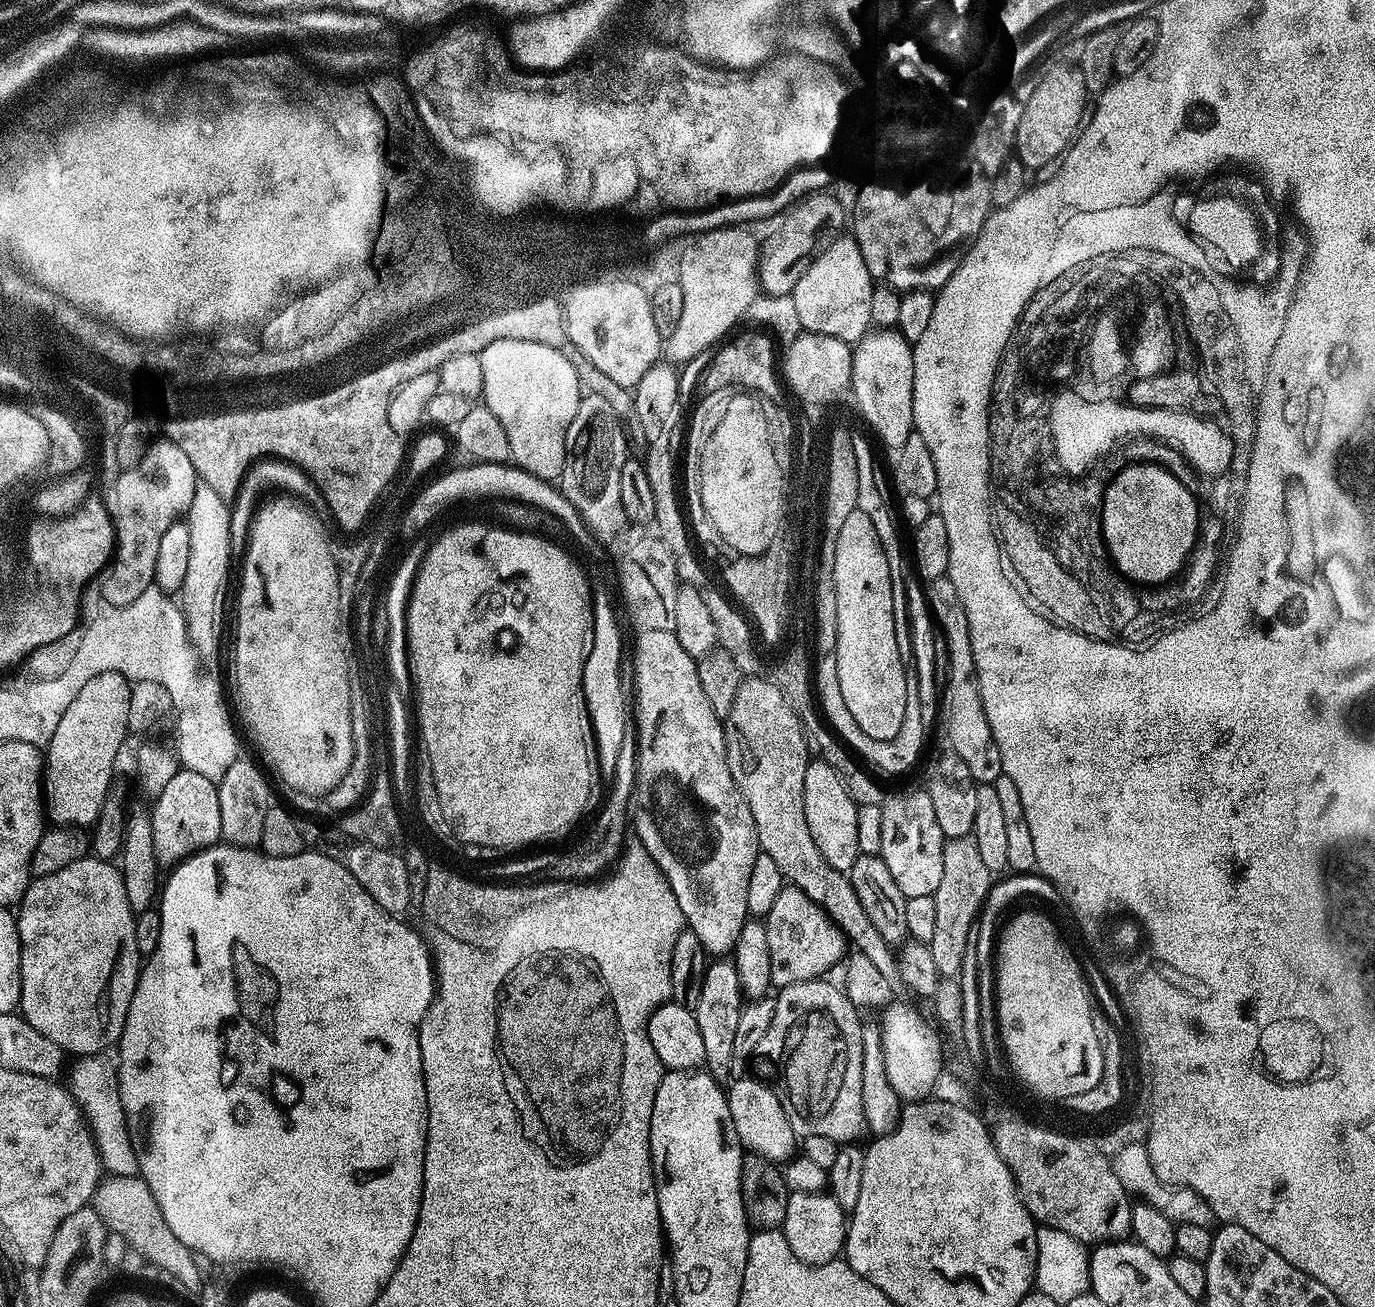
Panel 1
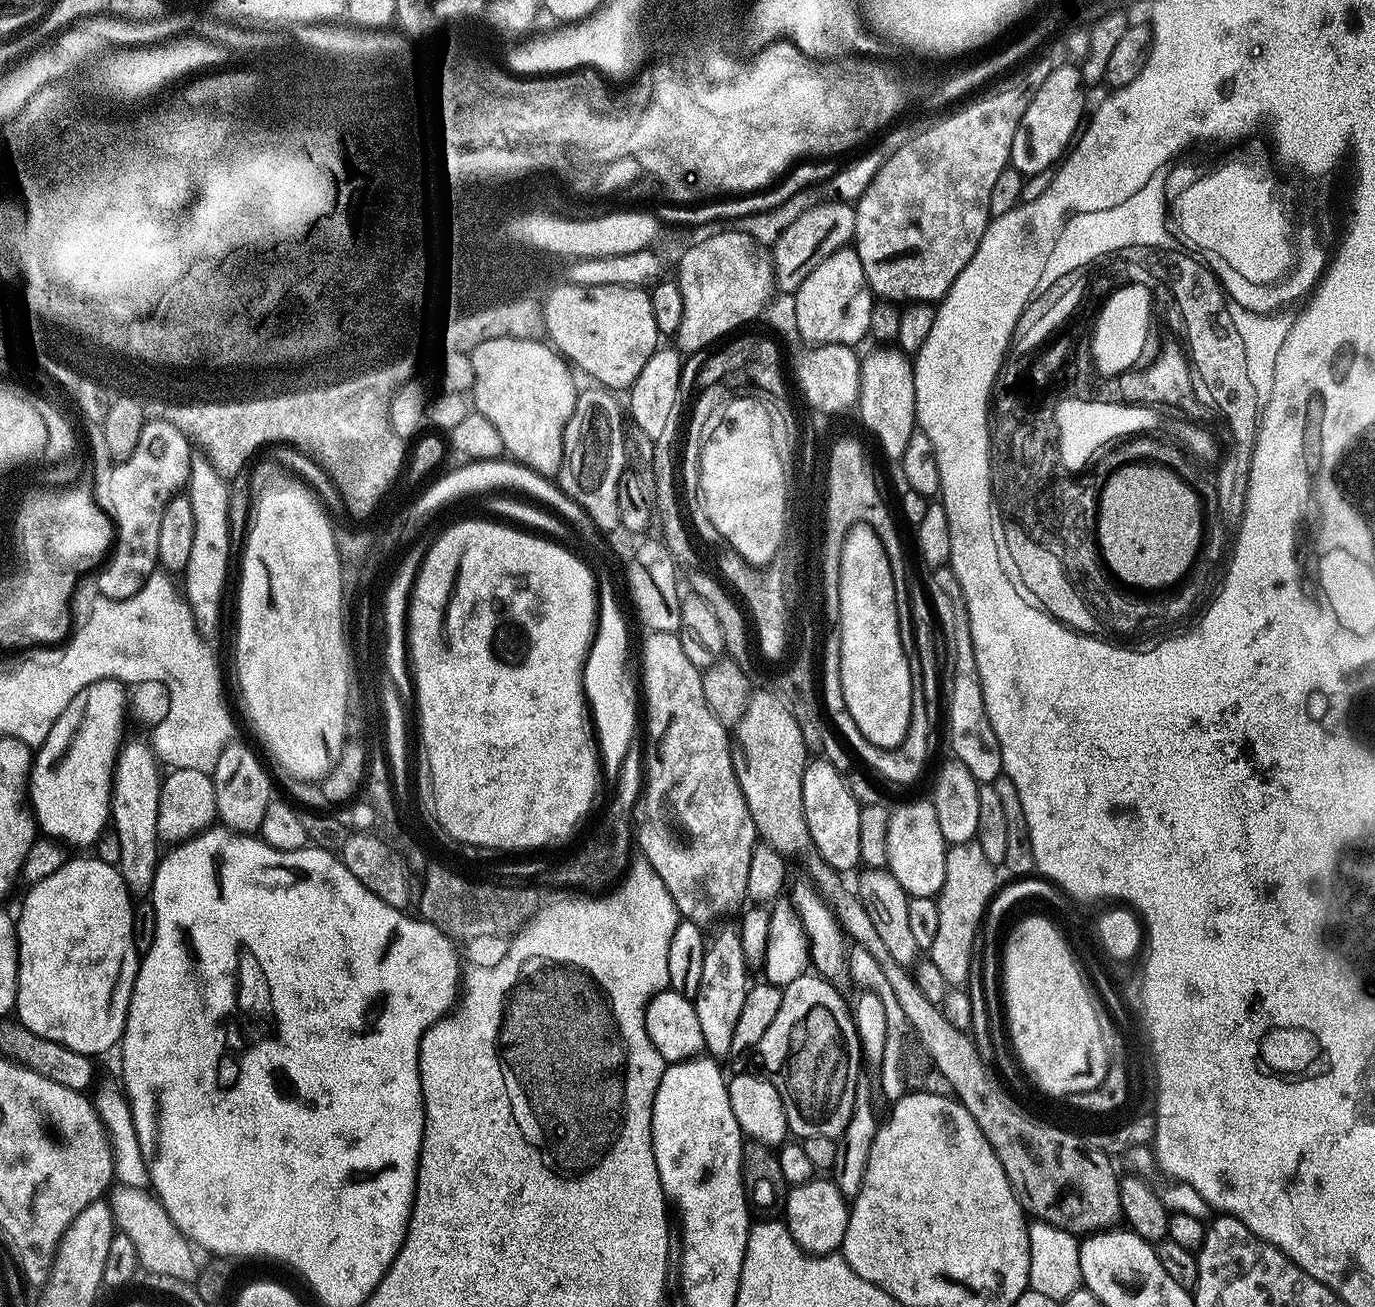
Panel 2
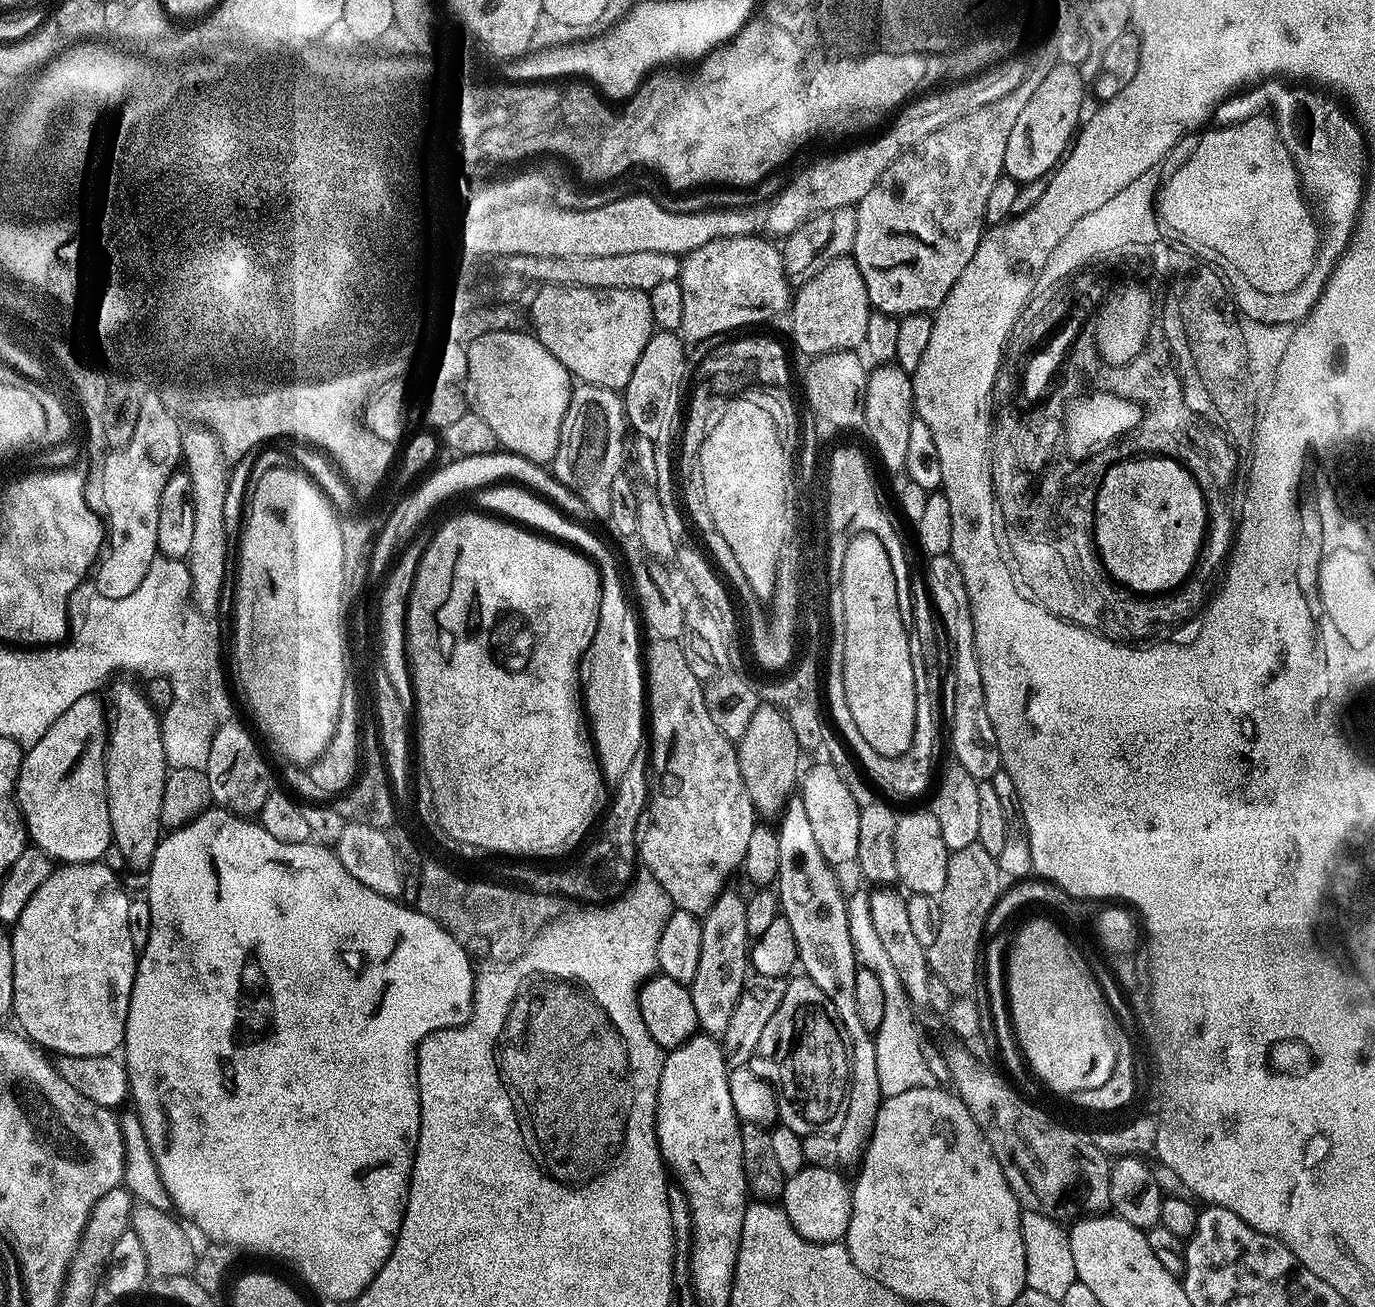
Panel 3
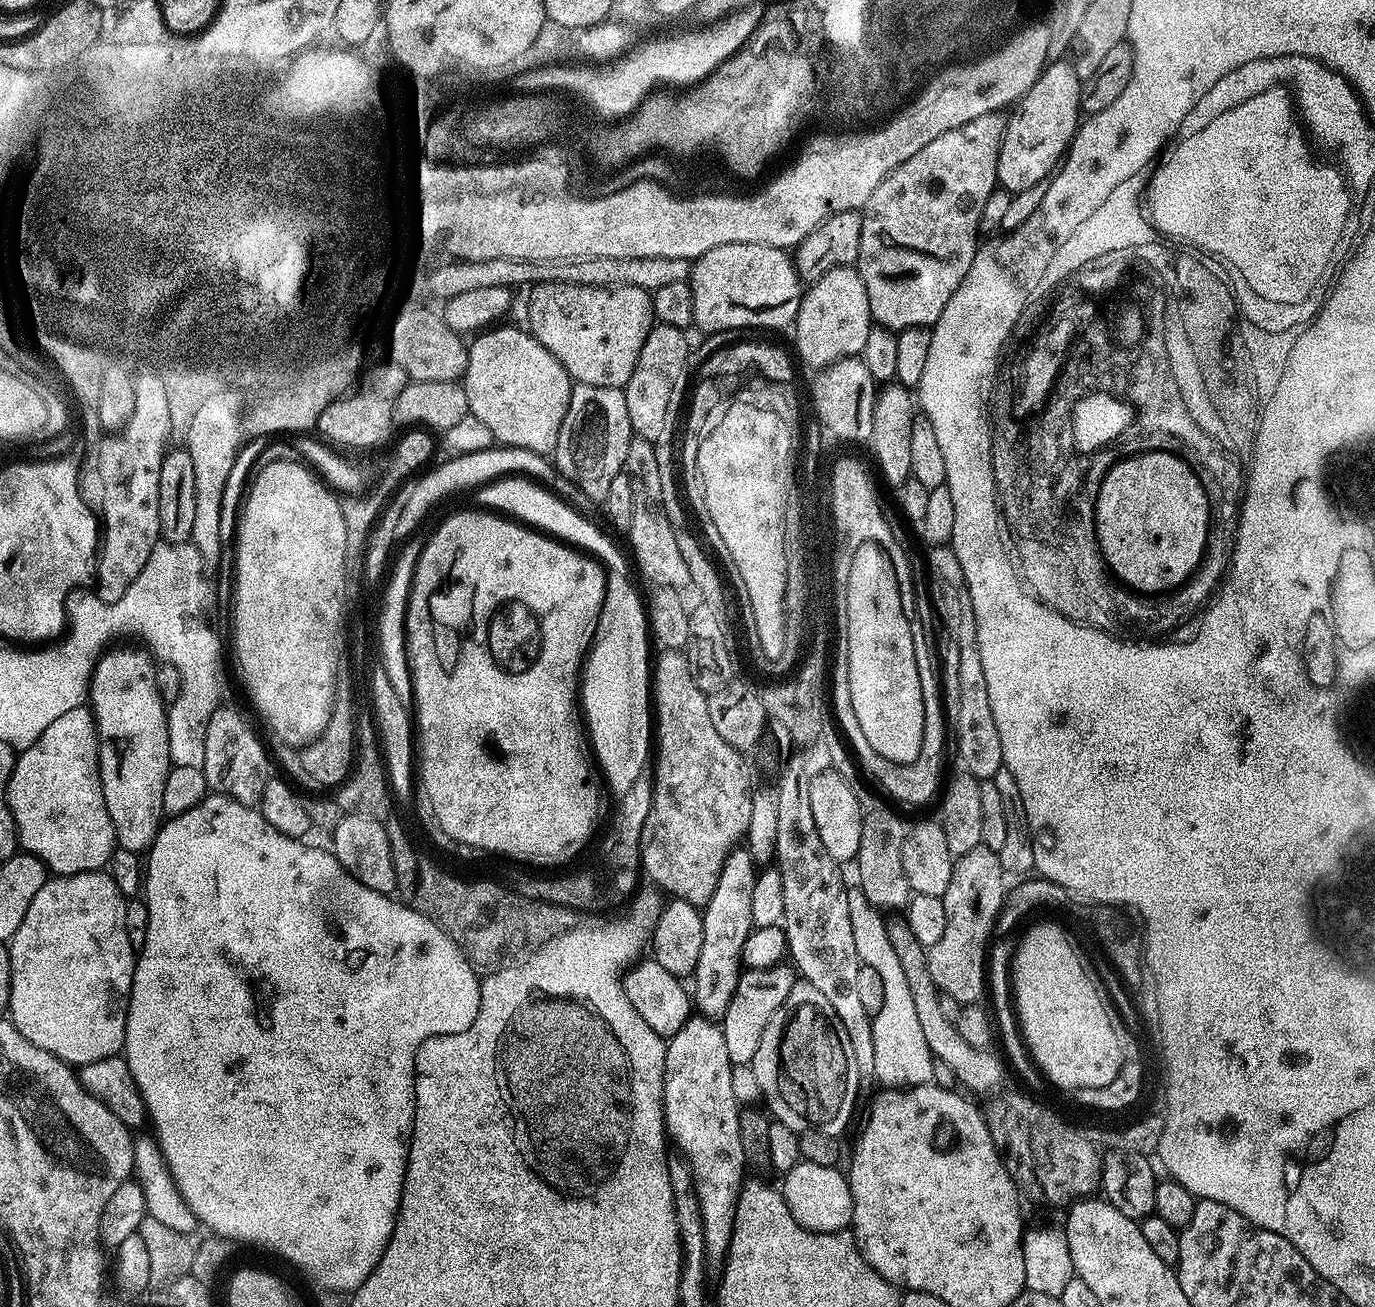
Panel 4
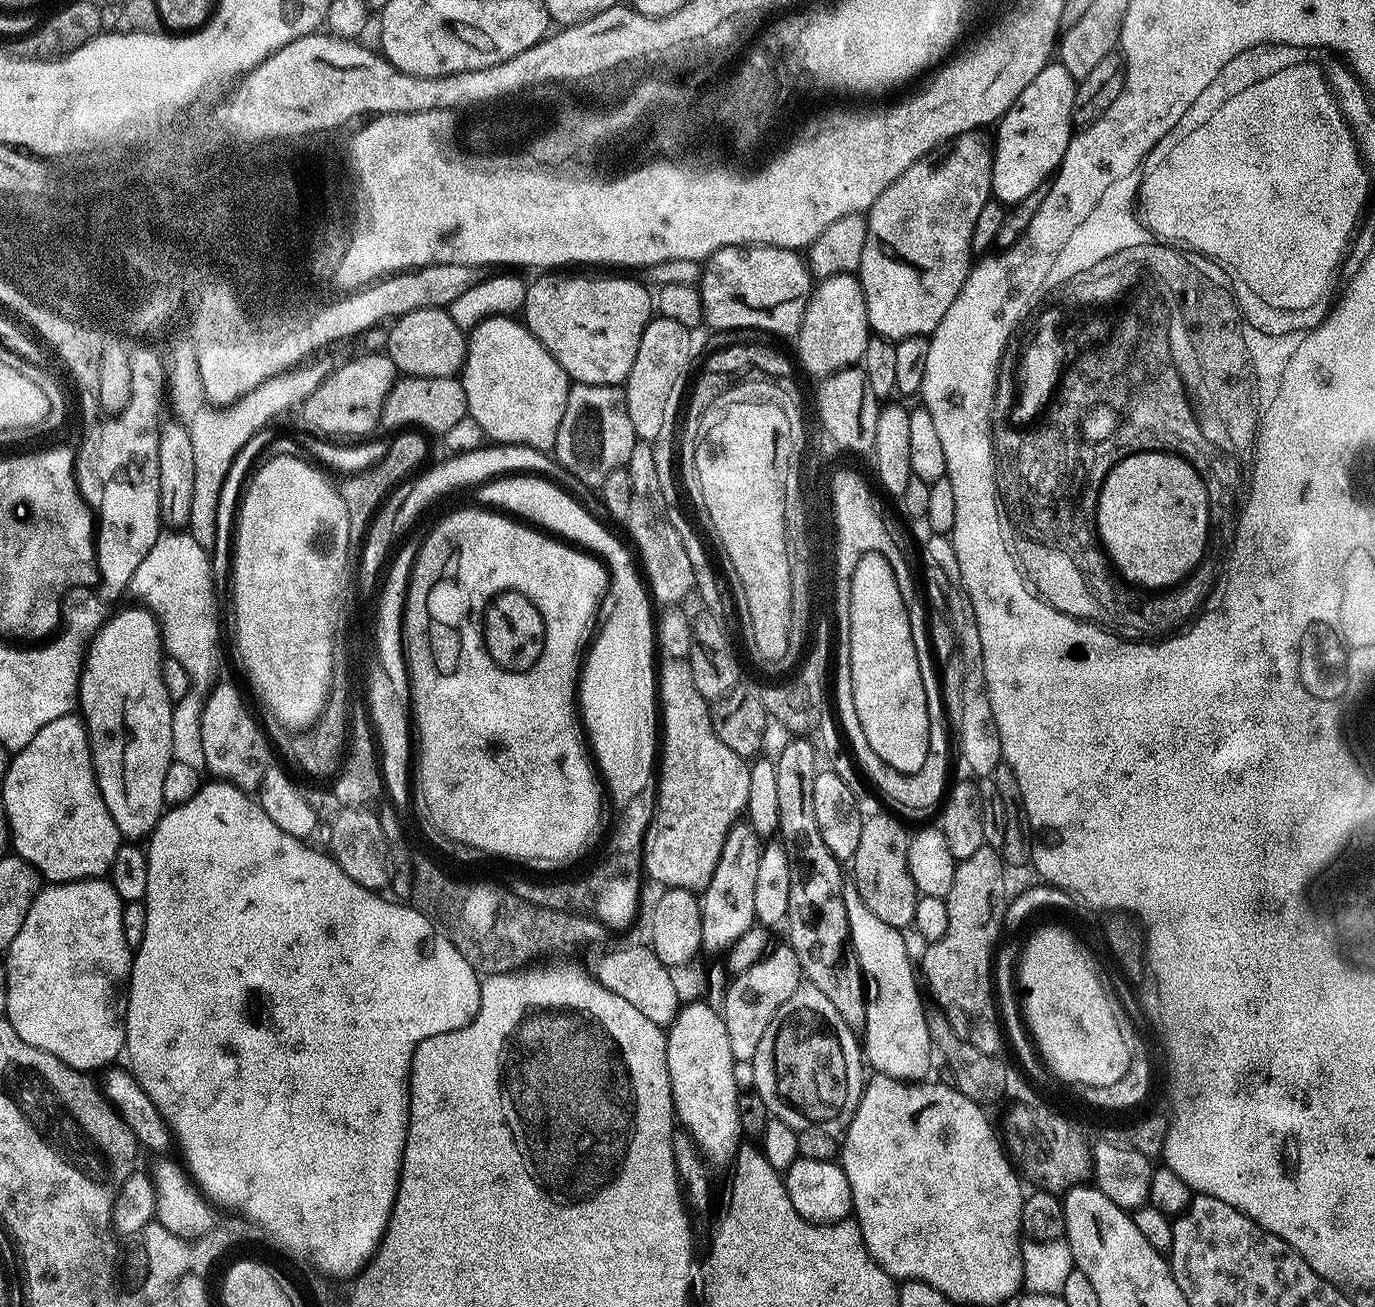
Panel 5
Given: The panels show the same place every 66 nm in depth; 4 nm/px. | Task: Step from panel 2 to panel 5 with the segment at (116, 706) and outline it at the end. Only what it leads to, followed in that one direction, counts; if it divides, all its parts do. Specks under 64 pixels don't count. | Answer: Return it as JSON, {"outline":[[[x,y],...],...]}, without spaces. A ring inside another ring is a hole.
{"outline":[[[79,715],[46,722],[28,745],[9,759],[2,784],[11,851],[33,864],[45,881],[65,884],[111,873],[122,837],[100,793],[88,725]]]}

